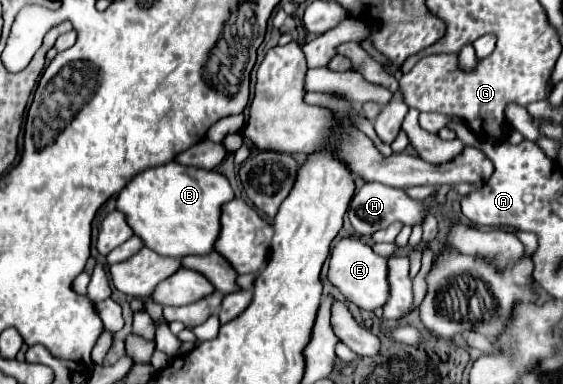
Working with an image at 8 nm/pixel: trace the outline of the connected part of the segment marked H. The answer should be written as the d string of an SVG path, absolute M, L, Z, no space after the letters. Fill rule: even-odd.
M365 182L353 196L351 206L347 210L347 216L355 228L355 232L359 236L371 236L375 230L381 230L385 226L391 224L391 220L399 220L403 224L421 224L423 216L427 214L427 206L419 200L409 198L403 190L399 188L389 188L385 184L377 184L377 182Z

